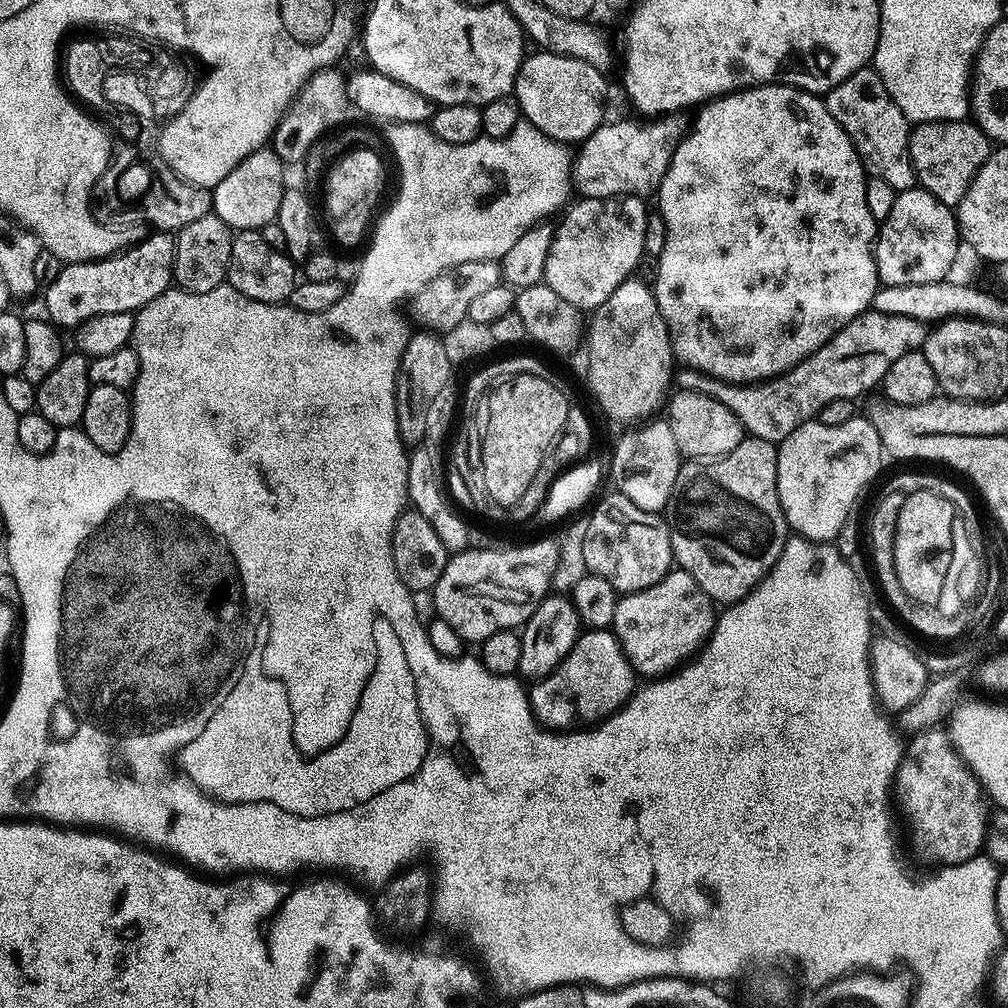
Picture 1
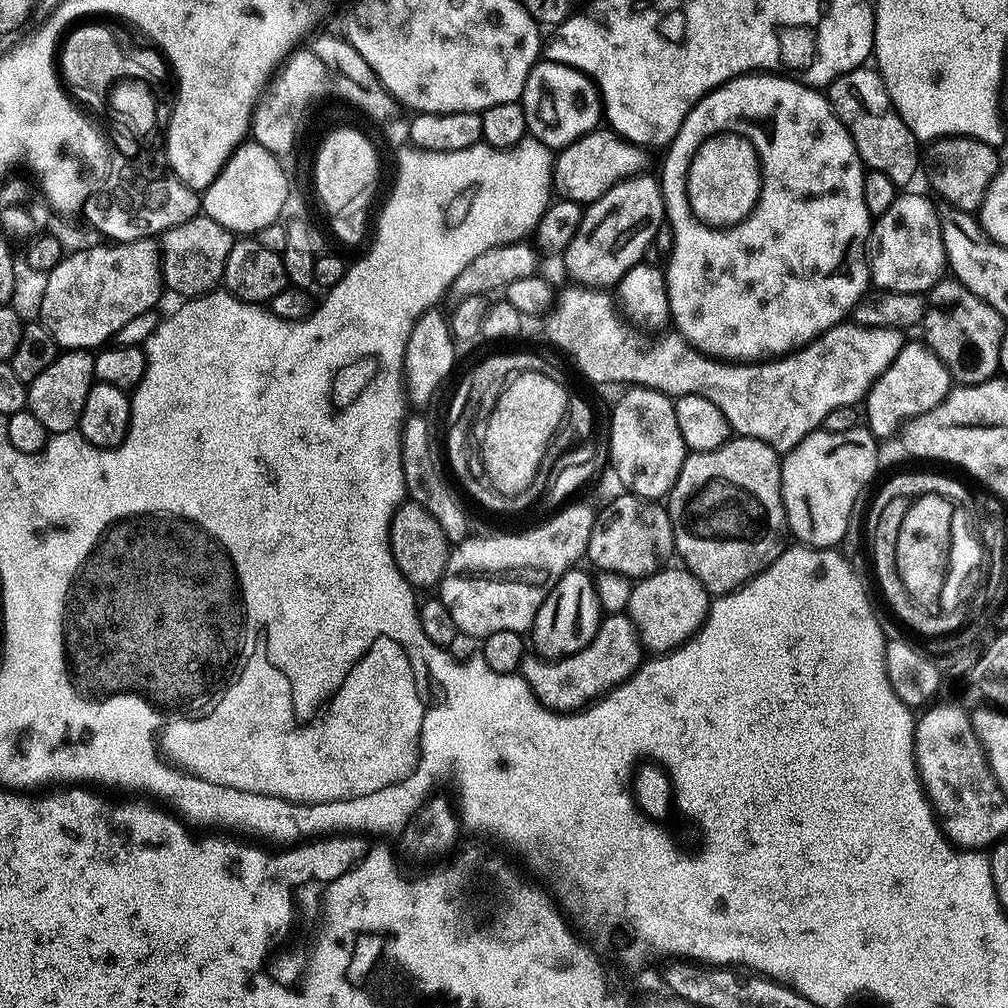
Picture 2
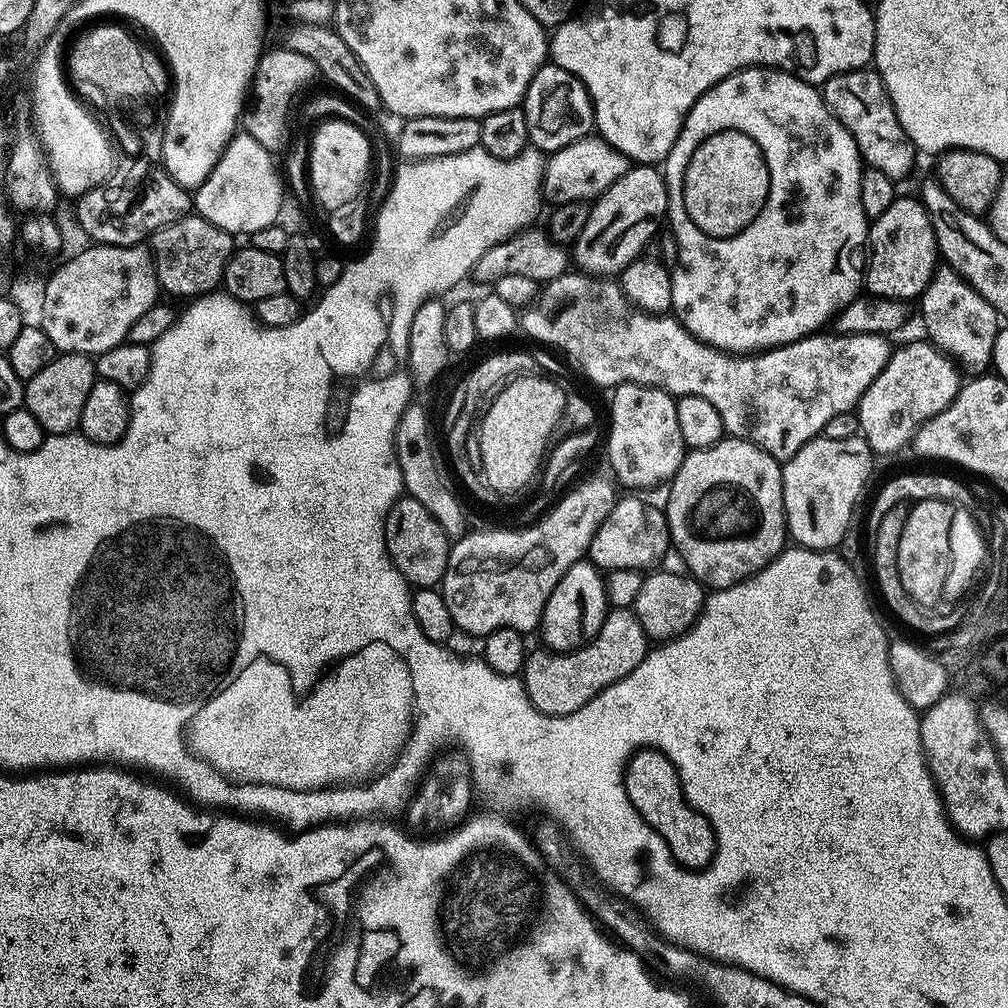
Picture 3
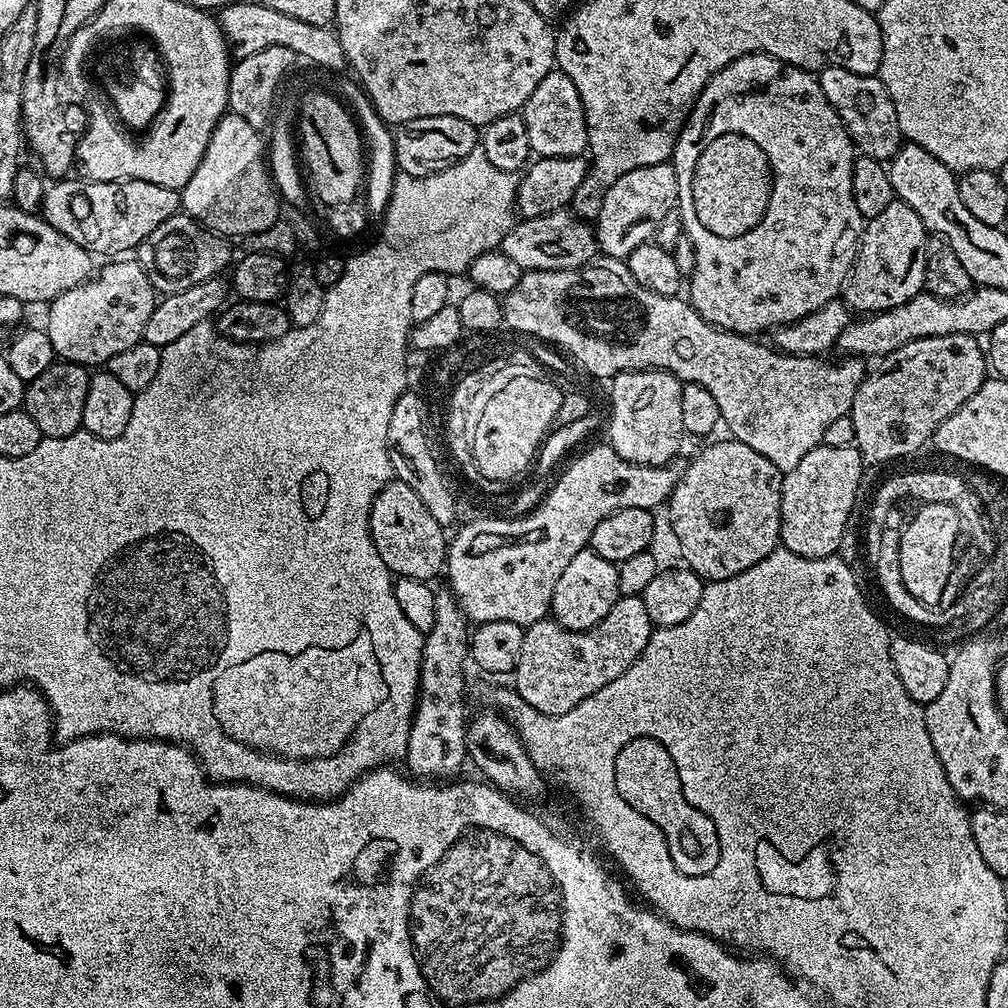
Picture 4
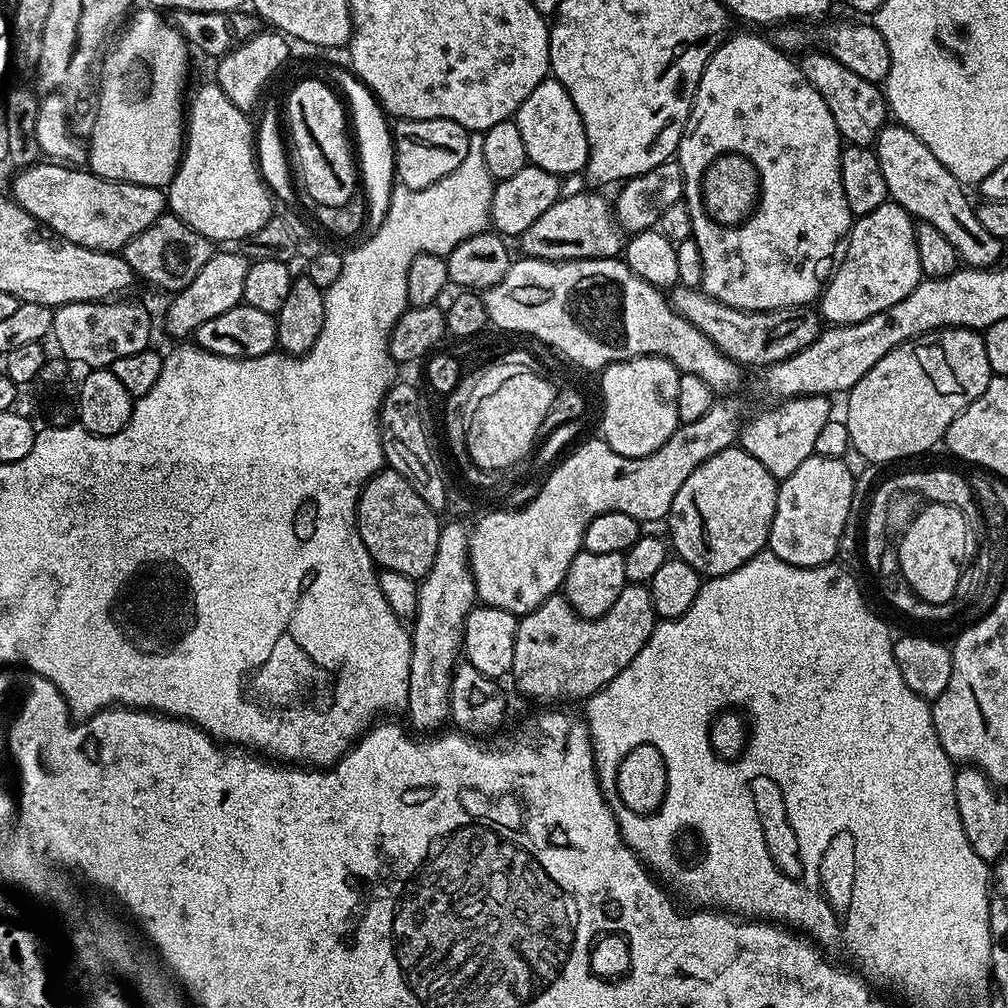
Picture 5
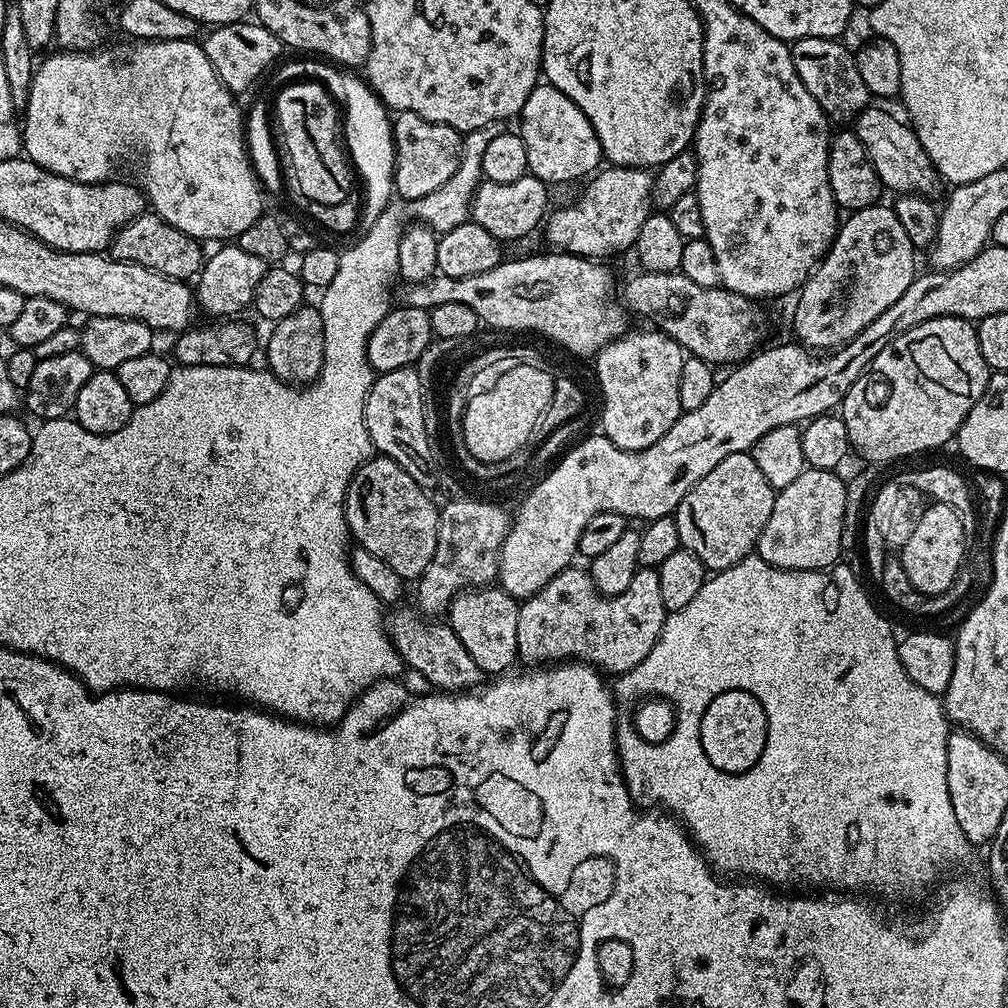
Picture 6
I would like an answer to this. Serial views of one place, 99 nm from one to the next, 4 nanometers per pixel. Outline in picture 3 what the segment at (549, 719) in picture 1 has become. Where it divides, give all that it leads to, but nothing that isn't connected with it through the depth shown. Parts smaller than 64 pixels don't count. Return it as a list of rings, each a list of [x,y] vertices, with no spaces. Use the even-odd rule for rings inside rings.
[[[612,608],[608,617],[602,622],[598,634],[583,644],[580,648],[574,648],[571,652],[556,652],[543,650],[544,652],[529,651],[524,658],[524,695],[530,698],[530,702],[542,714],[549,718],[562,718],[566,714],[579,712],[582,706],[586,706],[599,692],[612,688],[614,682],[626,678],[642,662],[650,647],[650,637],[642,630],[642,622],[638,622],[635,611],[632,608]]]

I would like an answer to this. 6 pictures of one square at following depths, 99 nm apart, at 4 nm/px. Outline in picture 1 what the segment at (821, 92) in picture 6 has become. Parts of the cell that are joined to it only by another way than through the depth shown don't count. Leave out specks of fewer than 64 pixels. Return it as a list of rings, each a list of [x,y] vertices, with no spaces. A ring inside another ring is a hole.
[[[875,67],[859,68],[854,74],[828,89],[823,101],[834,122],[838,122],[838,126],[842,126],[842,130],[850,138],[868,176],[877,176],[882,178],[882,182],[890,182],[890,186],[897,193],[917,187],[916,171],[908,153],[910,122],[904,117],[902,110],[898,110],[886,86],[882,86],[882,78]]]

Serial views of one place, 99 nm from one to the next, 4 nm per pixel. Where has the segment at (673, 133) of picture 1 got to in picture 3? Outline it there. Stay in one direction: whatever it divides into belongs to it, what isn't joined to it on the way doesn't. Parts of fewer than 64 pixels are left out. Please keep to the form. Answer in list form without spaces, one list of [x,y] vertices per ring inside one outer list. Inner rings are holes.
[[[589,134],[551,153],[543,161],[540,191],[543,199],[547,203],[549,200],[549,205],[552,206],[565,204],[567,200],[592,202],[610,186],[614,186],[614,182],[618,182],[618,178],[622,178],[622,174],[626,174],[629,167],[628,157],[614,150],[599,135]]]

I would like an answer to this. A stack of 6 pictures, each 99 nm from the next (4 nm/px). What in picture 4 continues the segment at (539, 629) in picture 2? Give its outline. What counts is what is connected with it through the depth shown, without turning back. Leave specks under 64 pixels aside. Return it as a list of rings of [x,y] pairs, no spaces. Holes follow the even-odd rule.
[[[586,547],[562,570],[562,578],[554,585],[554,598],[550,609],[551,619],[571,632],[585,632],[592,628],[616,605],[621,597],[618,590],[618,570],[606,558],[598,558],[591,547]]]

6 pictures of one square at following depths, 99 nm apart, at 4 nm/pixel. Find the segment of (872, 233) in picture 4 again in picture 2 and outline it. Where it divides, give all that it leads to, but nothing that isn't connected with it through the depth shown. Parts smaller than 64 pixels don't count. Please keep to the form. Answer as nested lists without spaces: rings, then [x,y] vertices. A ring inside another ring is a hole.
[[[916,192],[897,195],[894,206],[886,210],[886,214],[875,217],[874,248],[876,253],[870,256],[870,280],[877,289],[885,292],[919,292],[927,293],[946,272],[944,259],[944,243],[942,242],[942,226],[940,212],[924,196]]]

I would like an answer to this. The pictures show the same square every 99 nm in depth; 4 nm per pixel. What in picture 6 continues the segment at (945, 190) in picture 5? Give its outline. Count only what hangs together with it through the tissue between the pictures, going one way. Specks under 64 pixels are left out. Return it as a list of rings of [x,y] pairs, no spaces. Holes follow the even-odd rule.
[[[869,106],[863,108],[854,118],[854,131],[856,137],[862,142],[862,146],[866,146],[866,154],[870,158],[870,162],[874,166],[874,170],[878,174],[881,185],[885,189],[888,188],[892,194],[928,194],[931,188],[938,183],[936,175],[936,167],[930,162],[930,158],[926,154],[926,150],[922,146],[920,139],[916,137],[915,128],[904,124],[892,112],[887,112],[884,108],[875,108]]]

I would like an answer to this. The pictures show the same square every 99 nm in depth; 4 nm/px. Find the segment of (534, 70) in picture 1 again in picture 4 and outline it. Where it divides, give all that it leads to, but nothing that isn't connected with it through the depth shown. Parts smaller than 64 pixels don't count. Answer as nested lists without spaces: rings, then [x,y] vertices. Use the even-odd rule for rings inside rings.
[[[553,70],[538,82],[534,94],[524,103],[522,115],[526,122],[526,134],[530,134],[530,146],[537,157],[584,156],[588,151],[588,131],[582,98],[565,72]]]

